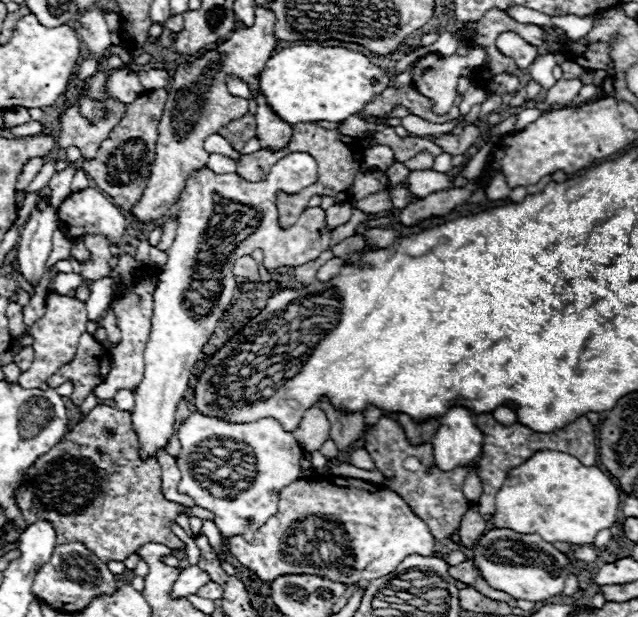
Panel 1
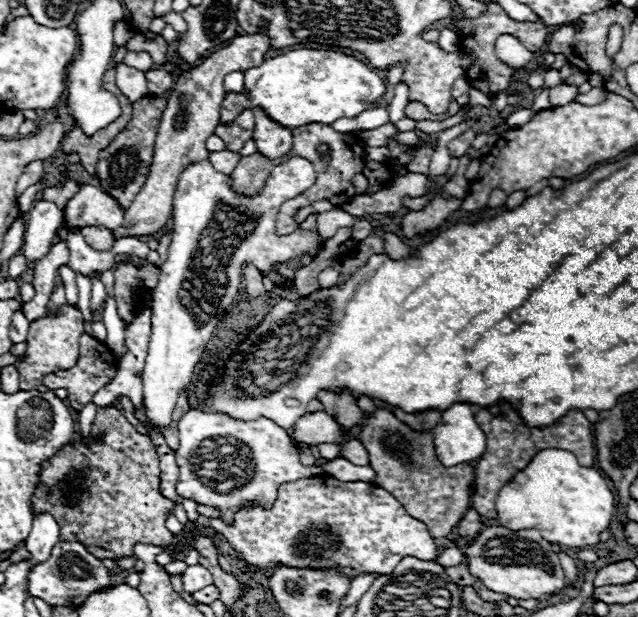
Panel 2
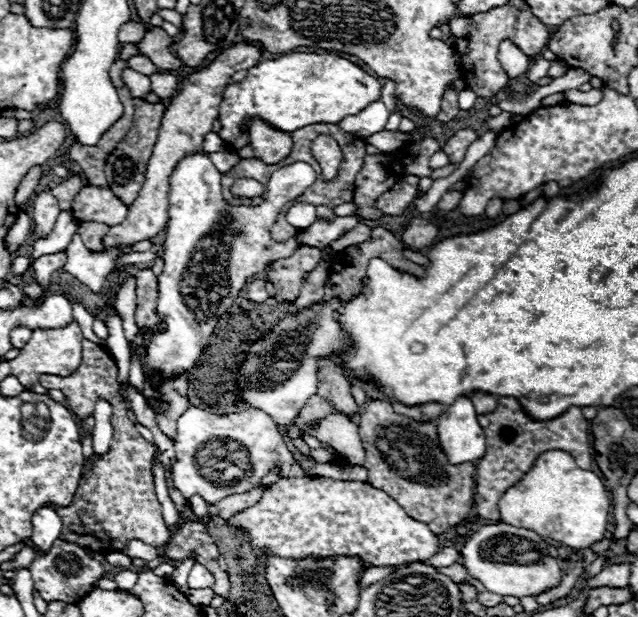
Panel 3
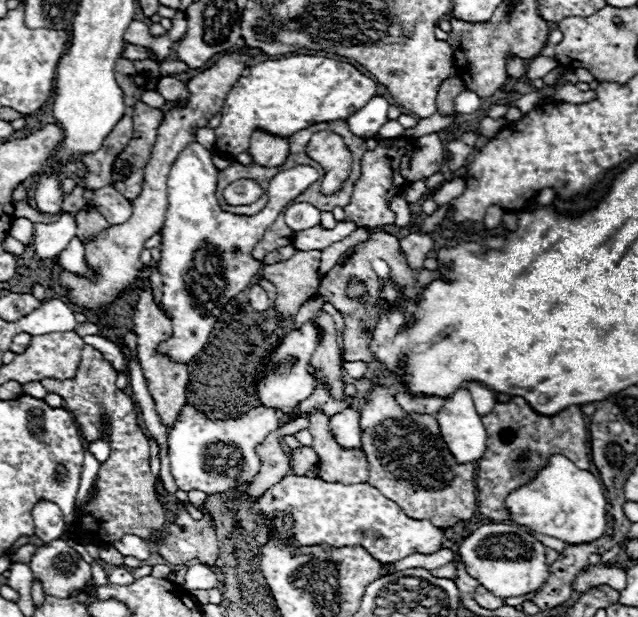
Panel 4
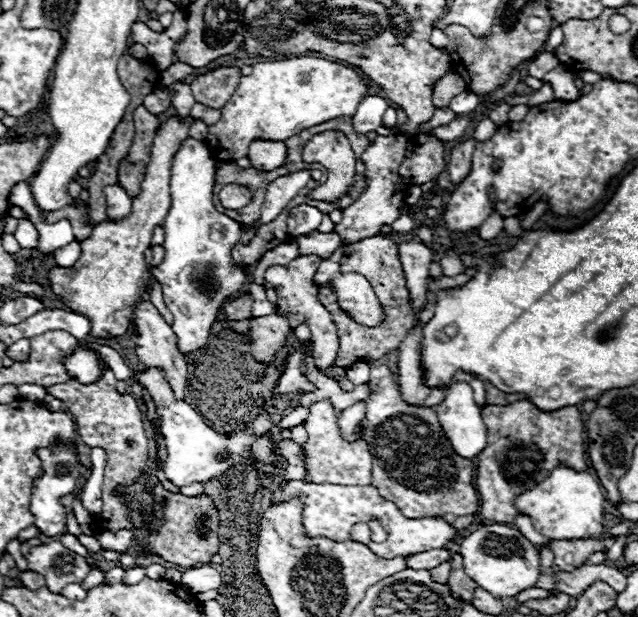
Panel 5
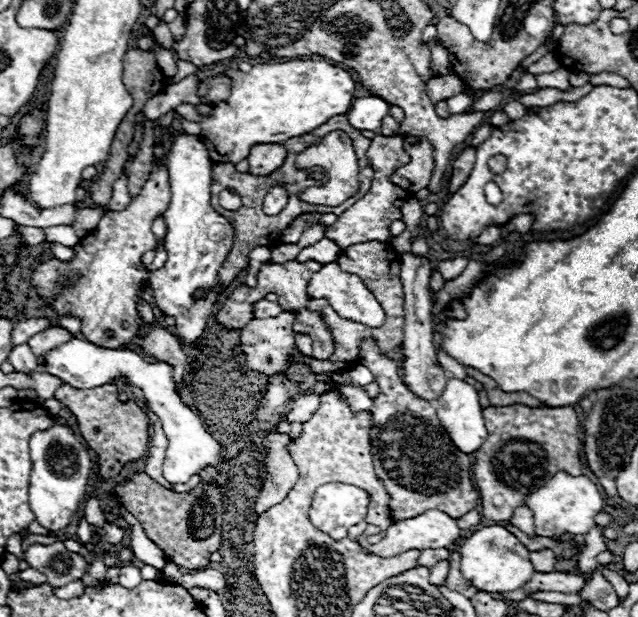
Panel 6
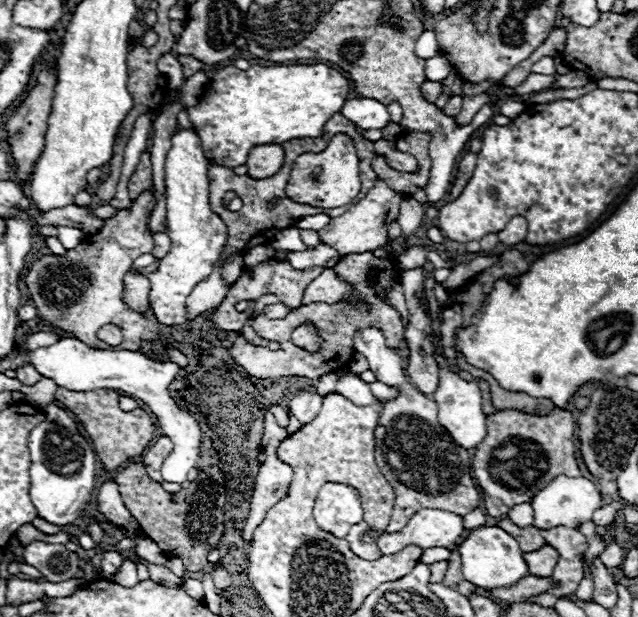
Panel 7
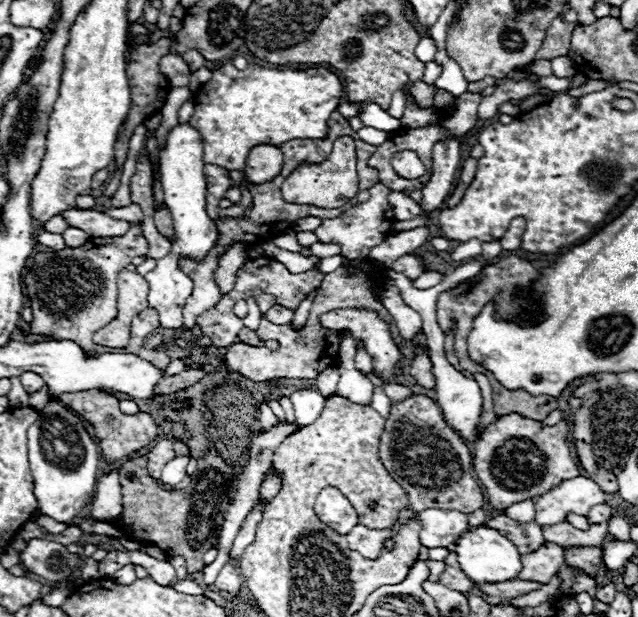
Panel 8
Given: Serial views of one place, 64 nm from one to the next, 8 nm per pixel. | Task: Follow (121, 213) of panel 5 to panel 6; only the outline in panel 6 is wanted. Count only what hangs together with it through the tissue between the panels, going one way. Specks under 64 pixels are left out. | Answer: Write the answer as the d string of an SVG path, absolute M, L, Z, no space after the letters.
M124 174L116 180L114 188L112 188L112 198L110 198L110 210L114 212L122 212L126 210L130 204L130 194L128 194L128 188L126 188L126 178Z

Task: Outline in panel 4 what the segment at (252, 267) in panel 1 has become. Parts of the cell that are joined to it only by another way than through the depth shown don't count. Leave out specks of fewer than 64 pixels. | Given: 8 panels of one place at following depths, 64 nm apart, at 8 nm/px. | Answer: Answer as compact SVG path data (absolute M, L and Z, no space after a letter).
M254 284L250 290L248 290L248 300L252 302L252 306L256 308L256 310L266 310L272 302L268 300L268 296L266 296L266 292L258 286L258 284Z

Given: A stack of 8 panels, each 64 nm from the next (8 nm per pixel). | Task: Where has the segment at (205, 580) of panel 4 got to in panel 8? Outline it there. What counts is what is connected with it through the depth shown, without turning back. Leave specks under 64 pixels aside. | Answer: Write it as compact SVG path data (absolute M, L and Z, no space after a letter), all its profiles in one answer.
M226 564L218 572L218 576L216 576L216 588L226 590L226 592L232 592L232 594L236 594L240 590L240 576L236 574L236 570L230 564Z

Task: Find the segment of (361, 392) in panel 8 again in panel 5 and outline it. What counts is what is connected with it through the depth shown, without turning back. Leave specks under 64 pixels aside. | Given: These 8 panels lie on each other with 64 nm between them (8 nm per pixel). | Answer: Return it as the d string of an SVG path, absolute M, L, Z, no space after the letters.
M356 402L354 406L342 410L338 424L340 424L340 432L344 432L348 440L356 440L356 428L360 426L360 420L364 418L364 410L366 410L364 402Z

